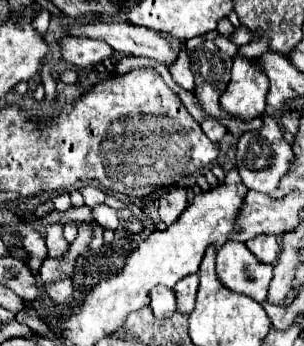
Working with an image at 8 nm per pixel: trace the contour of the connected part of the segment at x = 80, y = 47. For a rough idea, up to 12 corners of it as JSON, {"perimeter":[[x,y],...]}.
{"perimeter":[[62,38],[62,58],[80,68],[114,54],[104,40]]}

